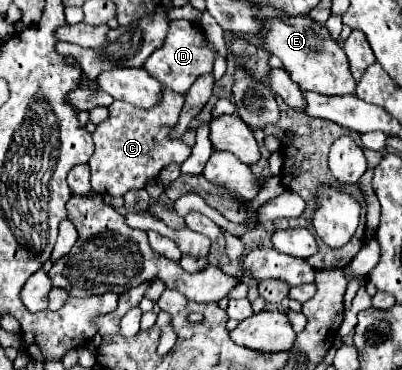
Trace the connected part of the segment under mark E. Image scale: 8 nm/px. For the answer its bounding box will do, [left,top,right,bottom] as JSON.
[260,16,356,96]

